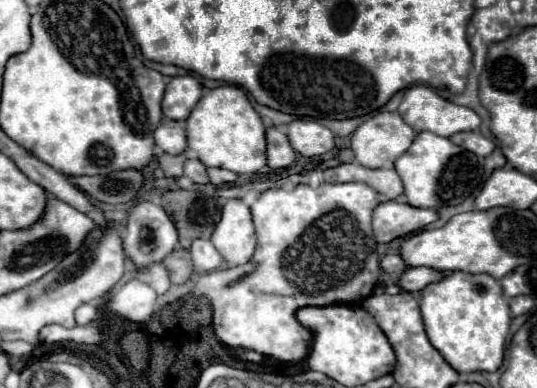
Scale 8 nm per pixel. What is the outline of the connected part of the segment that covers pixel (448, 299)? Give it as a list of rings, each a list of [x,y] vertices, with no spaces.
[[[450,272],[420,292],[420,312],[430,344],[456,372],[496,372],[502,366],[512,316],[500,282],[490,274]]]

